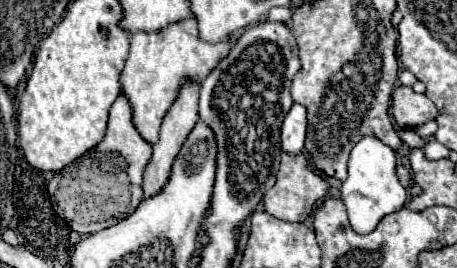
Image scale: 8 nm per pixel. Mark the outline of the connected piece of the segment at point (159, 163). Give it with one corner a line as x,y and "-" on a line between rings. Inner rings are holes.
186,81
178,93
178,99
174,101
174,105
170,107
170,111
166,113
164,121
162,121
162,131
160,131
160,139
158,143
152,145
152,159
150,163
146,165
146,173
144,173
144,181
142,181
142,189
144,189
144,197
142,199
150,199
154,195
158,195
162,191
162,187
166,185
168,177
170,177
170,169
172,169
172,163
176,159
176,155
180,153
180,147
182,143
186,141
188,133
192,131
192,127
196,125
198,121
198,85
196,83
190,83

